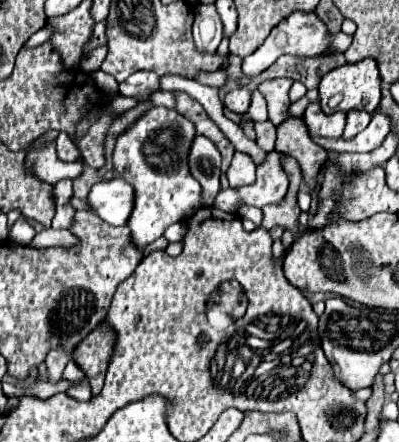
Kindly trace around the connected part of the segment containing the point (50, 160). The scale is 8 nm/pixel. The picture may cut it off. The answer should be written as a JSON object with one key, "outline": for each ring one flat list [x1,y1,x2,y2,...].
{"outline":[[45,141,33,147,25,157,25,169,47,185,61,179,77,179,83,173,83,163,65,163,55,153,55,141]]}

